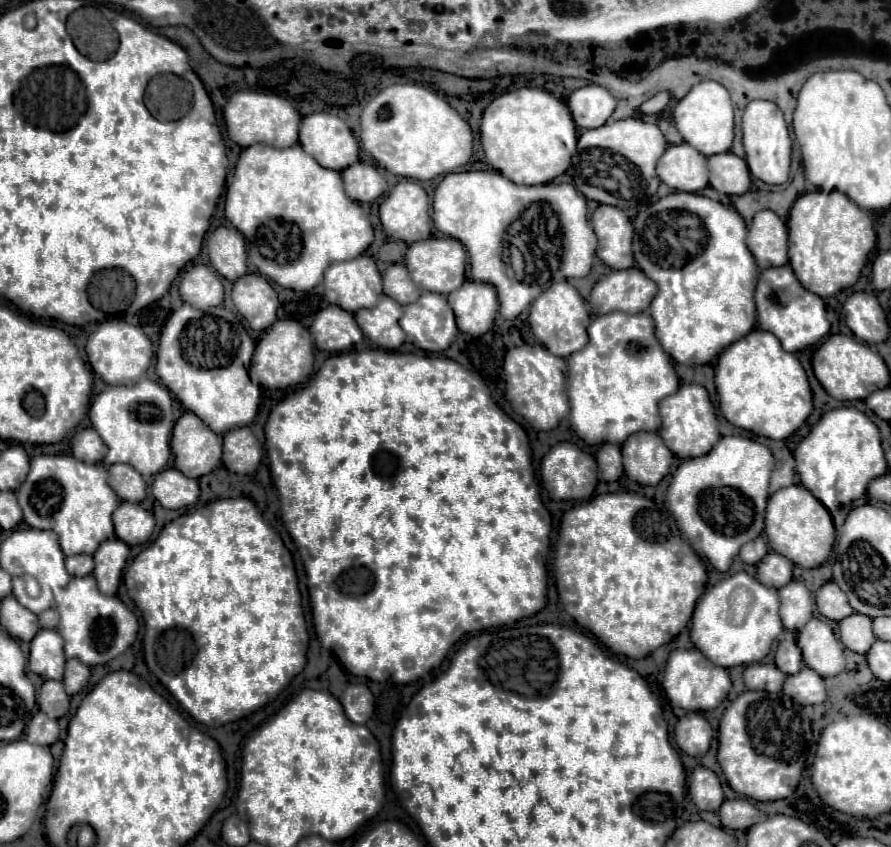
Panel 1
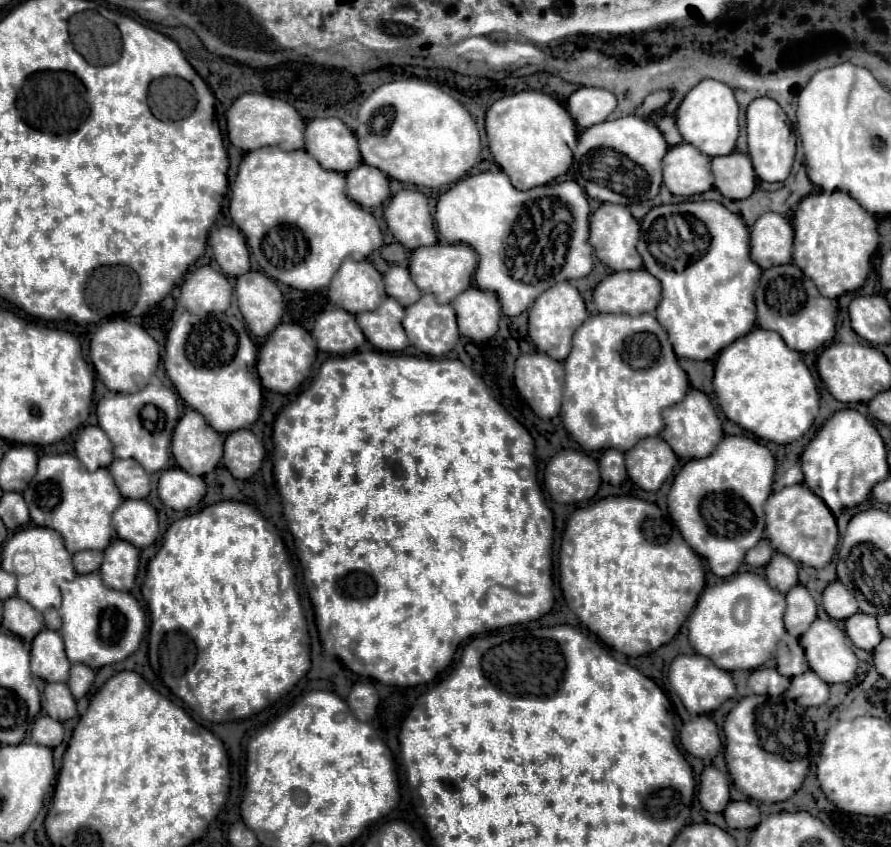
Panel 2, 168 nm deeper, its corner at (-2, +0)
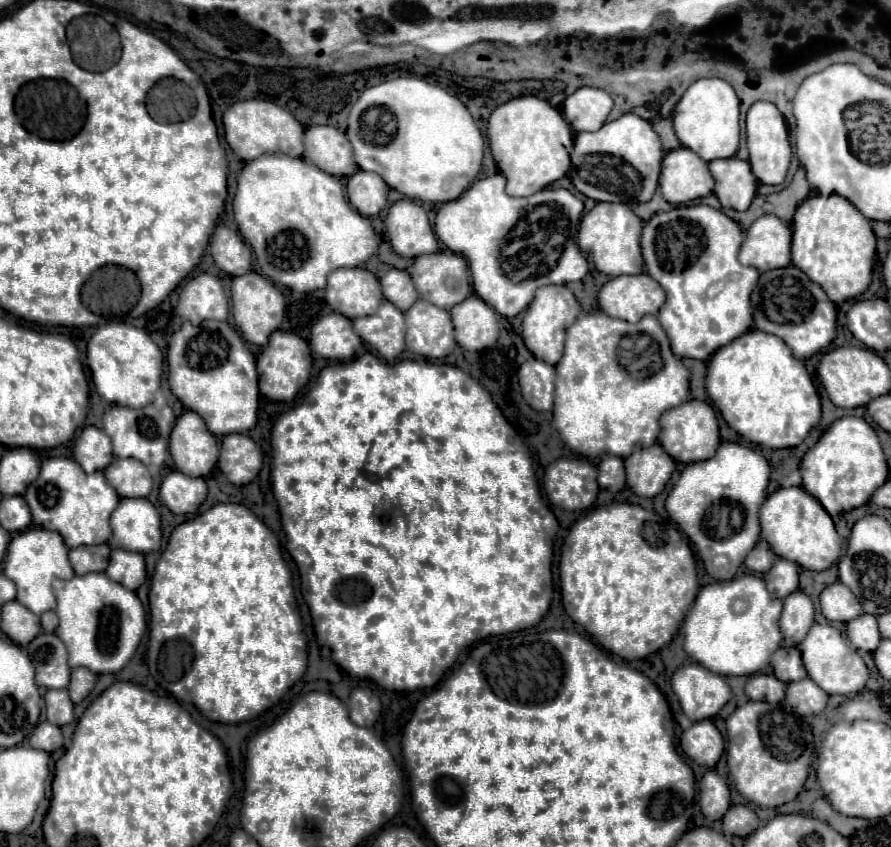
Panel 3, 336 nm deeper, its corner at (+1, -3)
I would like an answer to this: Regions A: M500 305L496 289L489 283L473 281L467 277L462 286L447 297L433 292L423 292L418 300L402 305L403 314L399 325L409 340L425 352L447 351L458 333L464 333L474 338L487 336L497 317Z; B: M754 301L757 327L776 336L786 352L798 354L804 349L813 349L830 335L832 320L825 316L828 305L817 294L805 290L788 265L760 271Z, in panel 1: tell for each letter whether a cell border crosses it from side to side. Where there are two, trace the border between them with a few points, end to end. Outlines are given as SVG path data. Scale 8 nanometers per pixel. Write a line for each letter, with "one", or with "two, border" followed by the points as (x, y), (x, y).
A: two, border (447, 297), (446, 302), (452, 309), (455, 325), (459, 331)
B: one

